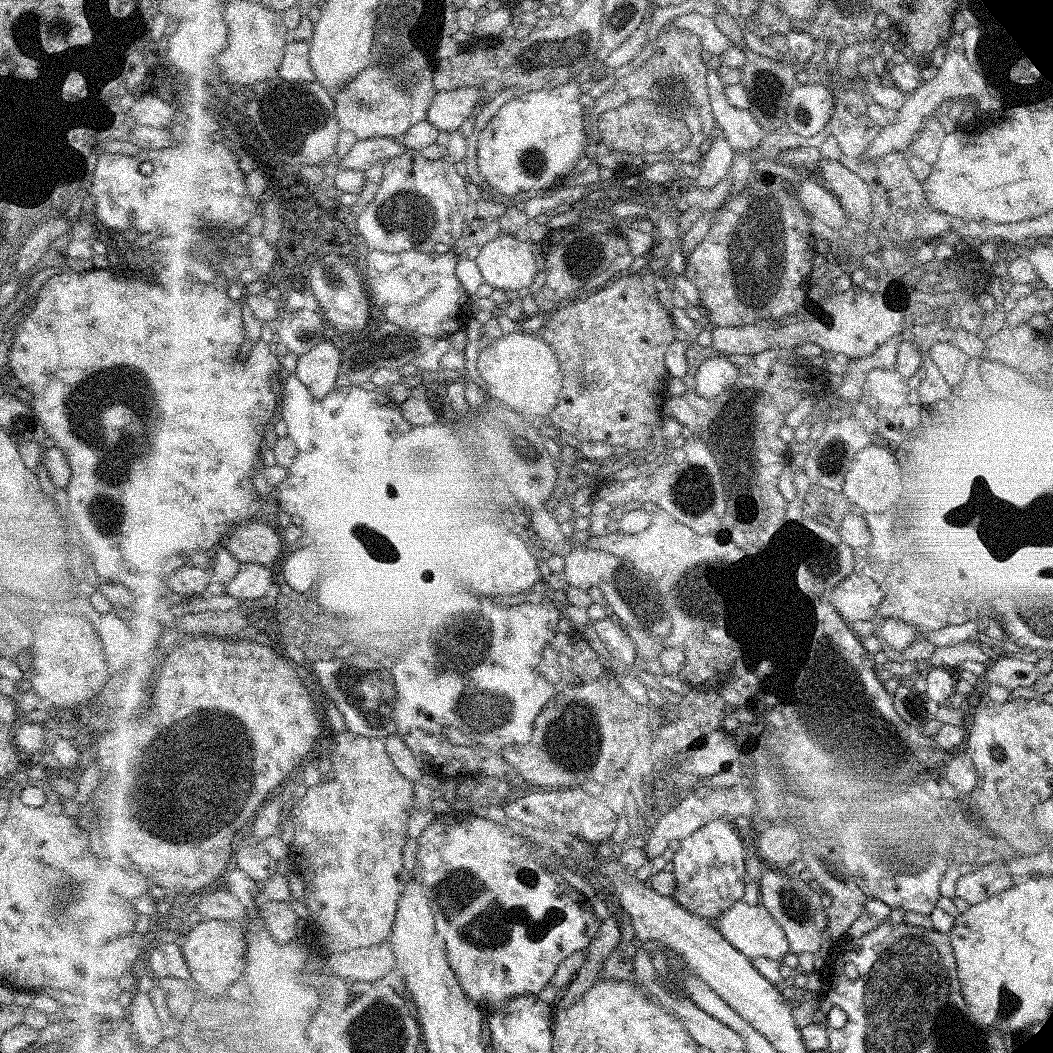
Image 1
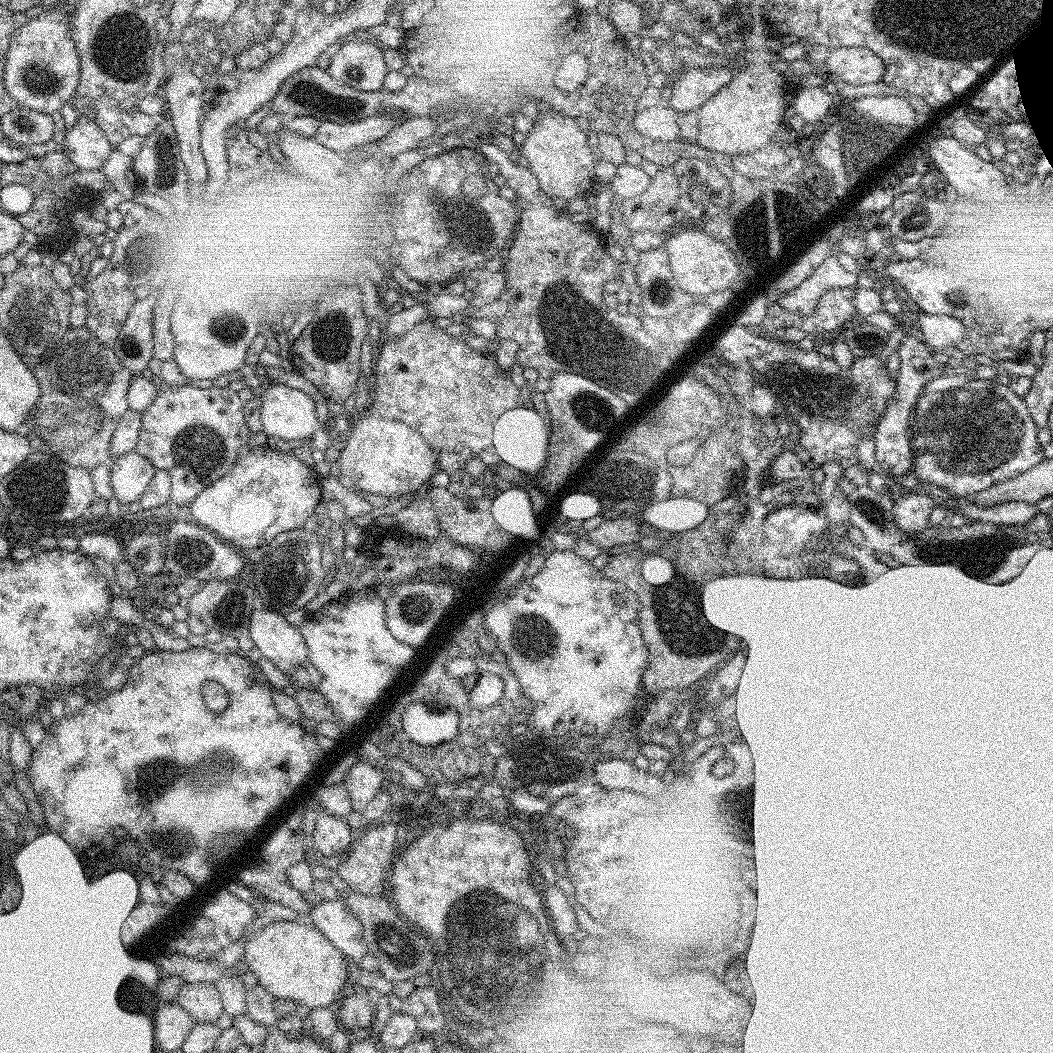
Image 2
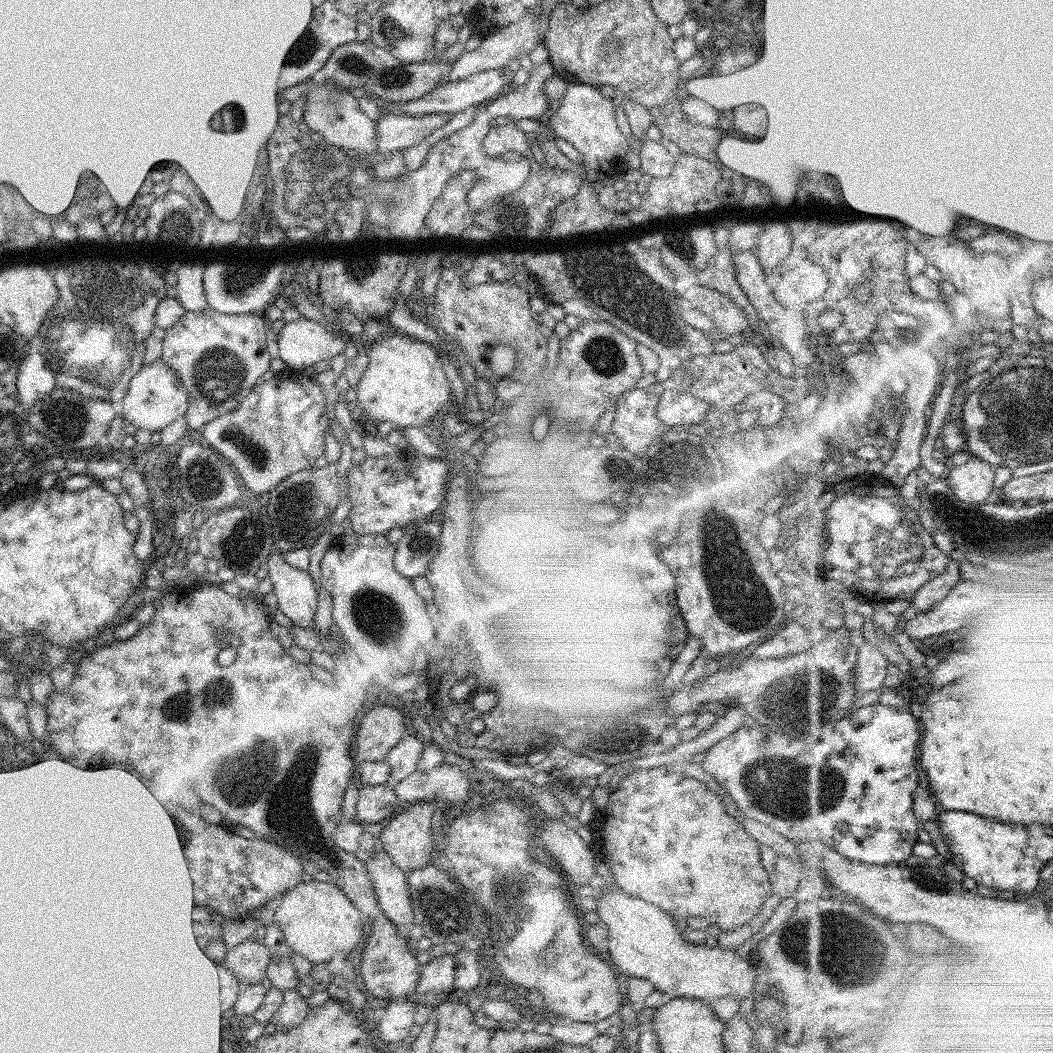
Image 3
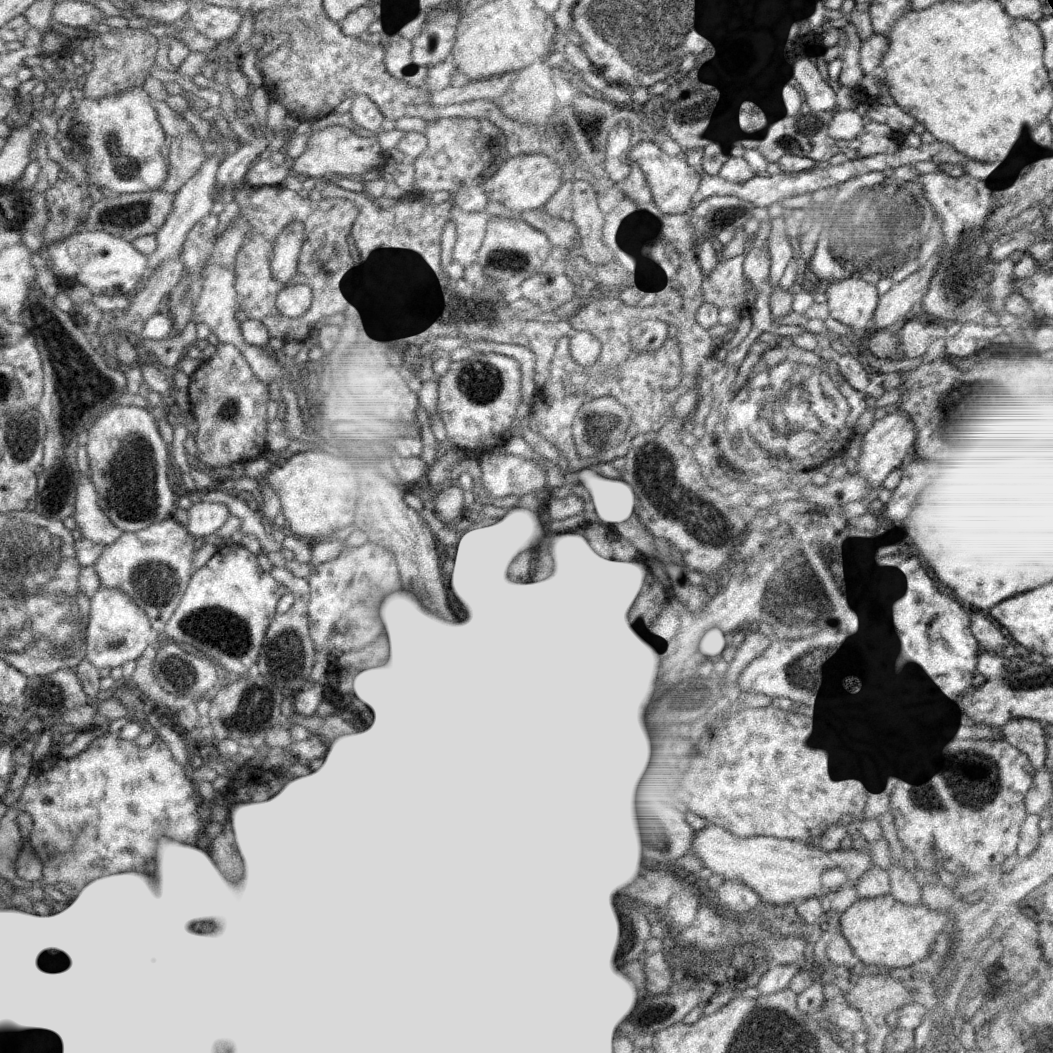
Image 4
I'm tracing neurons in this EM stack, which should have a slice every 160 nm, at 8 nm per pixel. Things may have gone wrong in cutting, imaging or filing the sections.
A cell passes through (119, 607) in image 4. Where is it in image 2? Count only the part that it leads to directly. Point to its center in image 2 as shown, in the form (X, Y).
(131, 473)

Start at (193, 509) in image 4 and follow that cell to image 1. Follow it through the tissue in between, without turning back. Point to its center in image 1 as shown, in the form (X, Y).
(504, 263)

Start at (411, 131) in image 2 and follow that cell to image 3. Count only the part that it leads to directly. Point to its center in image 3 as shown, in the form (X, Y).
(392, 133)

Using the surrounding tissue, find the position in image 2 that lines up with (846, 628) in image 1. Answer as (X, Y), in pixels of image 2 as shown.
(767, 337)

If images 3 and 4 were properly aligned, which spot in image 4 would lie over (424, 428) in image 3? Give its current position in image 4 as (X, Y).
(366, 525)

